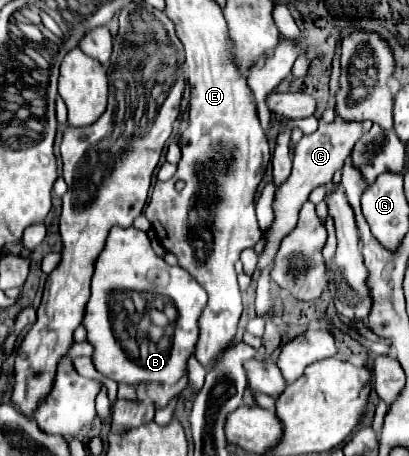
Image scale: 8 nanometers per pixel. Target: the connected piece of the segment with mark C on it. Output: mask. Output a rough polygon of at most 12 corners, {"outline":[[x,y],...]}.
{"outline":[[319,121],[295,147],[273,199],[275,223],[257,269],[295,227],[315,187],[342,173],[371,121]]}

